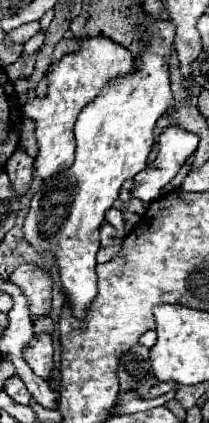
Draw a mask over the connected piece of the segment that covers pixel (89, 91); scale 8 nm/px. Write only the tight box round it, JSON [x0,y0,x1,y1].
[23,38,135,180]

